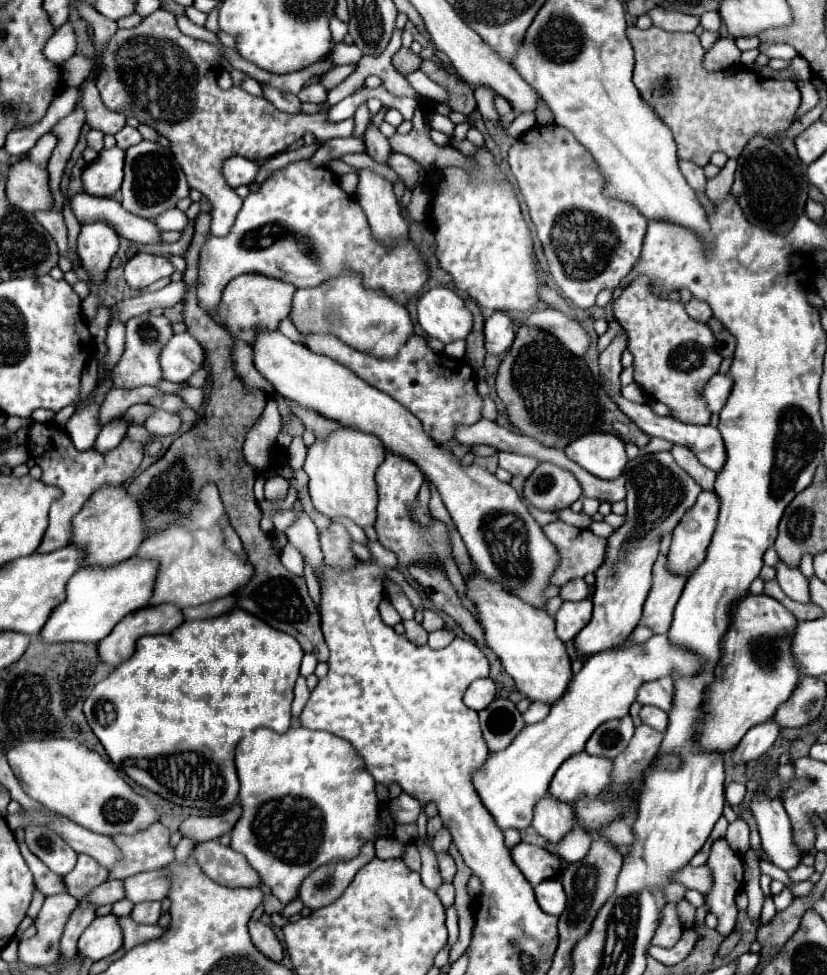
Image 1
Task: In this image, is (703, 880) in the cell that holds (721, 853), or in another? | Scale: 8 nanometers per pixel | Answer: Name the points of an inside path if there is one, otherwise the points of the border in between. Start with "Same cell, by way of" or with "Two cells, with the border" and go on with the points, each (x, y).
Two cells, with the border (706, 864), (707, 866), (710, 866), (710, 868), (712, 869), (714, 877), (714, 885), (712, 891), (706, 897)

